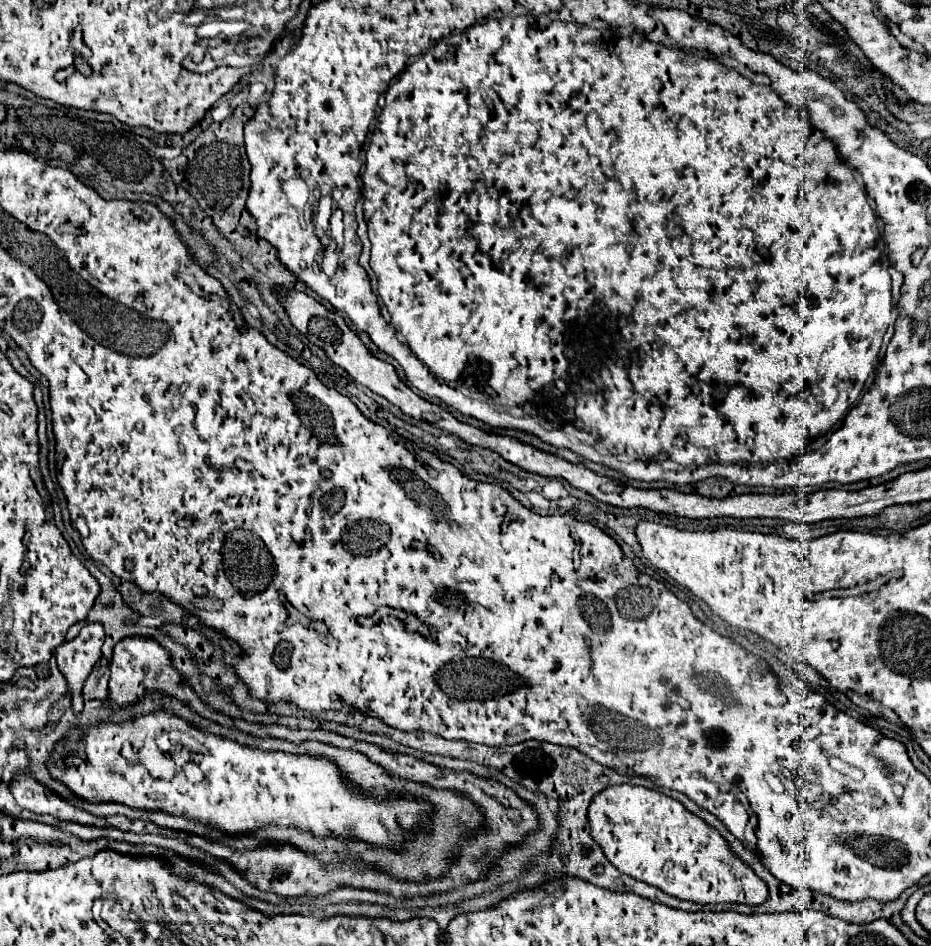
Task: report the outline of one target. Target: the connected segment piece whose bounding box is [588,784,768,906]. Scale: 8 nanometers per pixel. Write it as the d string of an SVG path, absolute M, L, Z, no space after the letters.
M610 786L602 790L598 796L594 796L590 808L588 808L588 824L590 834L594 842L602 848L606 858L626 876L632 876L640 882L646 882L662 892L666 892L672 898L678 900L690 900L696 904L750 904L758 906L768 898L766 882L756 876L756 872L738 860L734 852L730 852L730 844L710 828L700 816L694 816L692 812L686 812L682 804L662 792L648 790L644 786Z

